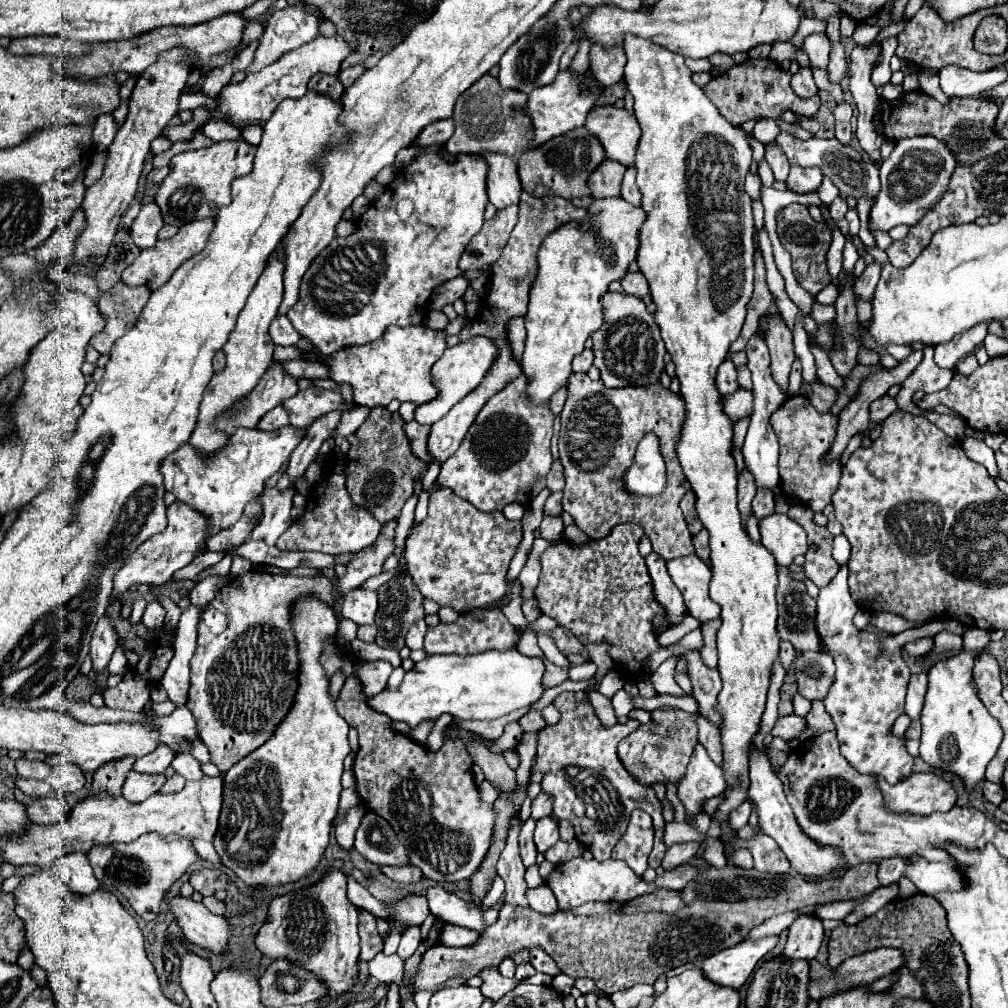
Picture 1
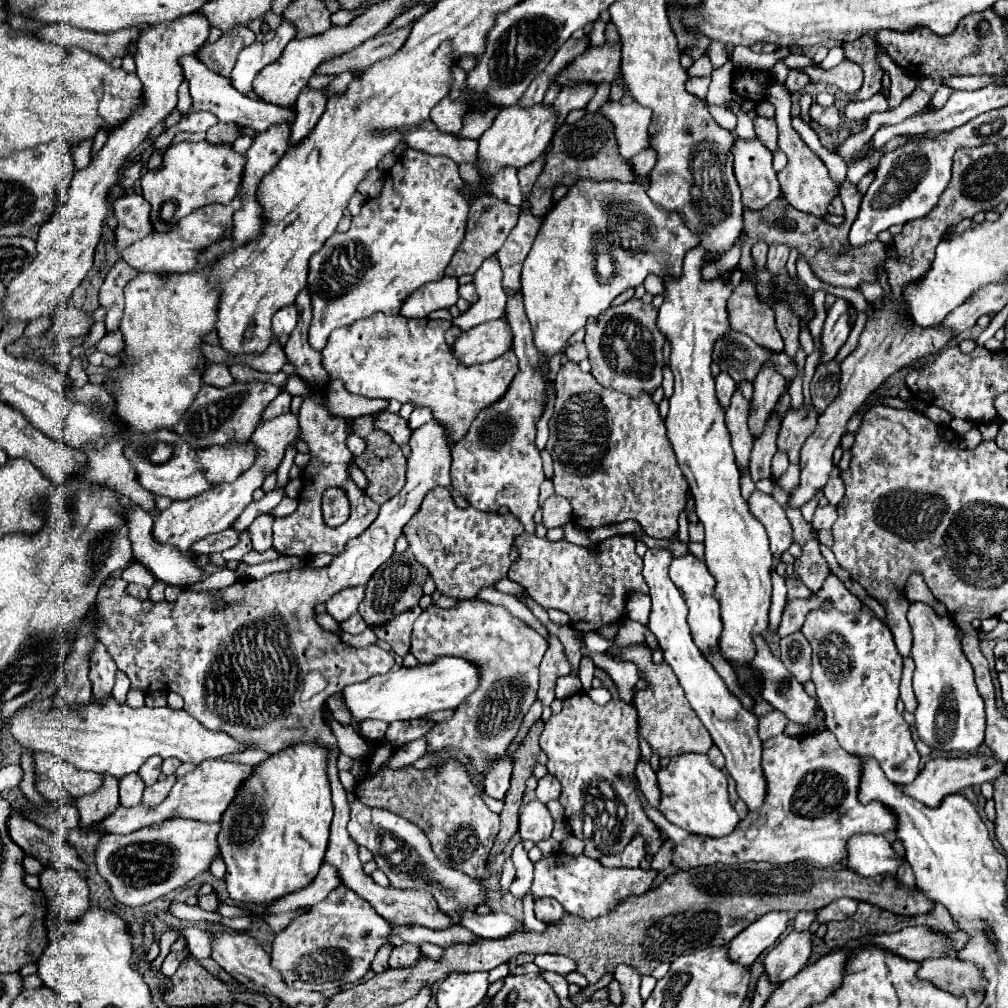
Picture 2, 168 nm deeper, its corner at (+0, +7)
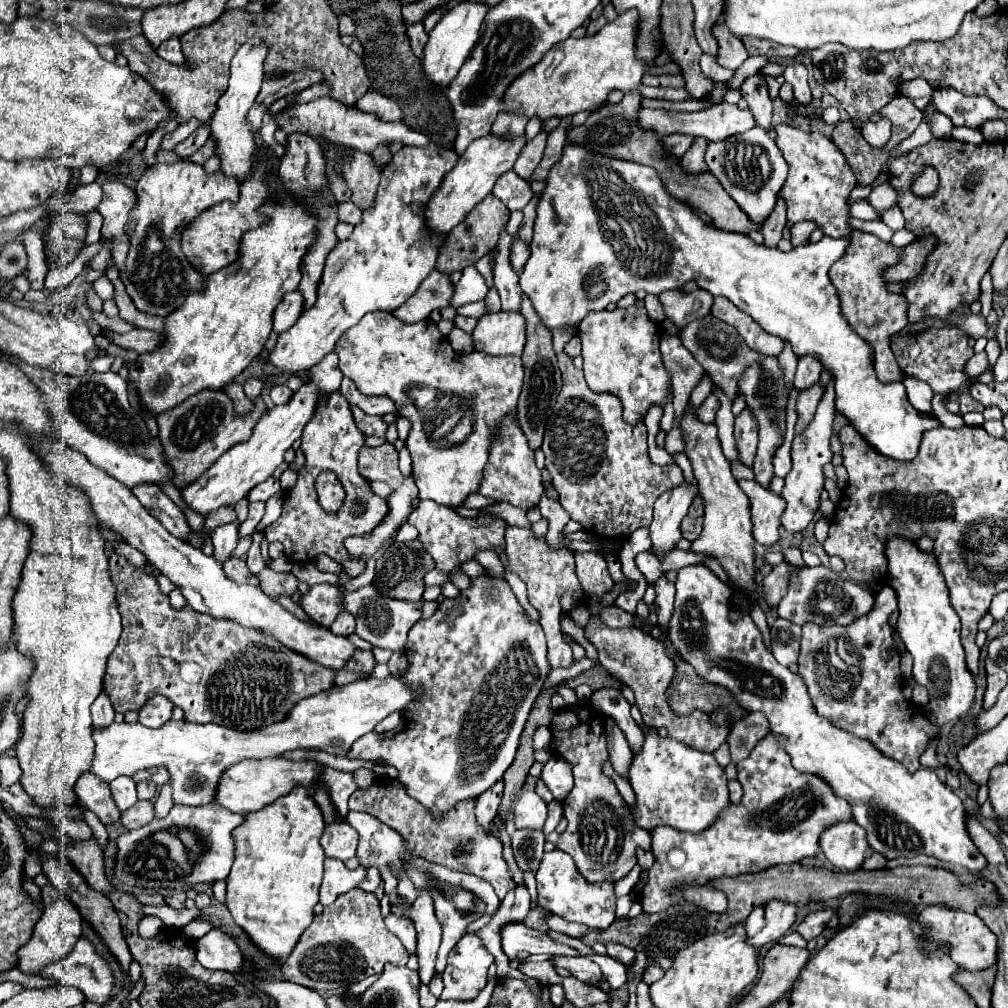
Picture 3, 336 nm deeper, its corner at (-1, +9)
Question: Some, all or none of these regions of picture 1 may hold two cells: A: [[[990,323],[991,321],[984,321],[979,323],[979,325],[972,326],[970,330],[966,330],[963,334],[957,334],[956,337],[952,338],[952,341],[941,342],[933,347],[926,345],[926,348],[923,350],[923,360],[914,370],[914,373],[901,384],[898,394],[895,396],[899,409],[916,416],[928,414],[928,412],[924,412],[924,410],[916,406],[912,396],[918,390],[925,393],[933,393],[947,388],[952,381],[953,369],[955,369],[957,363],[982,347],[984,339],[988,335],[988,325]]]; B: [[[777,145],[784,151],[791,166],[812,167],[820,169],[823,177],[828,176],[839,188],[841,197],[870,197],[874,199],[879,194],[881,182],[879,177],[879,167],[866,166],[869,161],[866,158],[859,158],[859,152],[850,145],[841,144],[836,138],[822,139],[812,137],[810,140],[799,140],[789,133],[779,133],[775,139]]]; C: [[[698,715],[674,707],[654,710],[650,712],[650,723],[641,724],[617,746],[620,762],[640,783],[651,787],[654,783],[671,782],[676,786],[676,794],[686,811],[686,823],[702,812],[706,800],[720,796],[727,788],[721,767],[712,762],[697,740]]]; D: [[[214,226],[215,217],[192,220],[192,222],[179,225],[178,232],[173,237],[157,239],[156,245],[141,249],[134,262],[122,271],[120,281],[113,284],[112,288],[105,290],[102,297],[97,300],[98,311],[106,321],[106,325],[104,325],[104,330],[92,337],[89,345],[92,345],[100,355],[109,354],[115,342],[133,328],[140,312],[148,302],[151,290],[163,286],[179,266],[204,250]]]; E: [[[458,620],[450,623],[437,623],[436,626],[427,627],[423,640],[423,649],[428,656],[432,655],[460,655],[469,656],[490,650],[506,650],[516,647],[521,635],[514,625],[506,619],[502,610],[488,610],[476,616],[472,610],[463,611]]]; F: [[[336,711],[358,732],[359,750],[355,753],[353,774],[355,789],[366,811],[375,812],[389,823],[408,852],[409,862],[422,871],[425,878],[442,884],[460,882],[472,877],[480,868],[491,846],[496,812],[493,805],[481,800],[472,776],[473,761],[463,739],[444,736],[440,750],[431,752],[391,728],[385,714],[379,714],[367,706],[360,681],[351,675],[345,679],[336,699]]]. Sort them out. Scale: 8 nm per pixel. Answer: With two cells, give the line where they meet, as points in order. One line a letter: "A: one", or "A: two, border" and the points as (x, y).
A: two, border (933, 347), (932, 358), (934, 362), (939, 367), (952, 369)
B: one
C: two, border (699, 743), (689, 757), (685, 766), (685, 772), (676, 784)
D: two, border (121, 279), (125, 284), (132, 286), (143, 284), (150, 291)
E: one
F: one

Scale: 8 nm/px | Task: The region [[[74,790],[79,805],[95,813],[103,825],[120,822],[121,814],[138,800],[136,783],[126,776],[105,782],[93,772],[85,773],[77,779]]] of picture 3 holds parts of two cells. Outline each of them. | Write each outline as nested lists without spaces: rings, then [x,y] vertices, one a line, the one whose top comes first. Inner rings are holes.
[[[89,772],[77,779],[74,790],[79,805],[83,809],[89,809],[89,811],[95,813],[103,825],[120,822],[121,813],[117,805],[114,805],[108,782],[102,781],[93,772]]]
[[[119,776],[108,784],[114,799],[114,805],[117,805],[121,814],[137,802],[136,783],[134,783],[132,777]]]

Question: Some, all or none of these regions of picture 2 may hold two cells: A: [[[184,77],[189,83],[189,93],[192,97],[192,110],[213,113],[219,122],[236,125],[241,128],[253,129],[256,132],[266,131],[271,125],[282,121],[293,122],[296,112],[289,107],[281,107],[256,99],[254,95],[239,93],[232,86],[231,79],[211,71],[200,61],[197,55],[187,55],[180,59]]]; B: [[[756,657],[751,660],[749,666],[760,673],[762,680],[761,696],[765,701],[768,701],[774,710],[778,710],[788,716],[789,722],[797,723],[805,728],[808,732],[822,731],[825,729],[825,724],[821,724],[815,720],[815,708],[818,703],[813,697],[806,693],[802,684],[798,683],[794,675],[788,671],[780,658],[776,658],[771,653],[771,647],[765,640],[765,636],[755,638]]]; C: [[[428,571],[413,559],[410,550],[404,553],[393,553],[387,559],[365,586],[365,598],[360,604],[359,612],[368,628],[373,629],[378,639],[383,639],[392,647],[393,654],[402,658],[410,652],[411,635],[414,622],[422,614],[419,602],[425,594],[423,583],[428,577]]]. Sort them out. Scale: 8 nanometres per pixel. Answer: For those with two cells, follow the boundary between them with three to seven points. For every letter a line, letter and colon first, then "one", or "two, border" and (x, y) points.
A: one
B: one
C: two, border (418, 606), (412, 606), (408, 610), (397, 614), (374, 630)

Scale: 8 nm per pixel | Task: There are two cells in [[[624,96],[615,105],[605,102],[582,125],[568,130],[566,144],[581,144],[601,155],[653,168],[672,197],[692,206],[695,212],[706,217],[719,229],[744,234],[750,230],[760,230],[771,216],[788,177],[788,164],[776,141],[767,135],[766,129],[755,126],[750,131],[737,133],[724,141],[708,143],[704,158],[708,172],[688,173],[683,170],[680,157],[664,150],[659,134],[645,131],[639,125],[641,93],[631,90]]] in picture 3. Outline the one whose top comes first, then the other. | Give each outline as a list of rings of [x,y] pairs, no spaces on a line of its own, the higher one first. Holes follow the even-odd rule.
[[[631,90],[624,95],[620,103],[611,104],[605,102],[603,106],[596,109],[587,120],[578,127],[567,132],[566,144],[577,143],[607,157],[634,161],[640,165],[653,168],[663,180],[667,192],[679,201],[692,206],[693,210],[713,225],[725,231],[747,234],[750,230],[760,230],[762,225],[750,221],[749,217],[741,211],[736,201],[733,201],[721,183],[710,172],[688,173],[683,170],[680,157],[666,152],[662,147],[662,137],[655,132],[645,131],[638,120],[638,111],[642,109],[642,95],[637,90]]]
[[[755,126],[750,131],[737,133],[724,141],[710,142],[706,145],[704,158],[708,172],[717,178],[722,189],[737,202],[750,221],[757,225],[768,221],[788,177],[788,164],[776,141],[767,133],[766,129]]]

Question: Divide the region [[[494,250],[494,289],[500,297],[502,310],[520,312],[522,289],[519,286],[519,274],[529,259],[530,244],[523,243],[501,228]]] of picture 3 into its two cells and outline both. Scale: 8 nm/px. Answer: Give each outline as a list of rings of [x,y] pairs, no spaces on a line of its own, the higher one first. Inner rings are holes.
[[[501,228],[498,237],[496,256],[493,258],[494,289],[500,297],[503,311],[518,311],[521,308],[522,289],[519,274],[511,266],[510,253],[514,237]]]
[[[514,238],[512,243],[512,253],[510,253],[511,266],[517,274],[525,268],[525,262],[530,256],[530,244],[525,244],[518,238]]]

